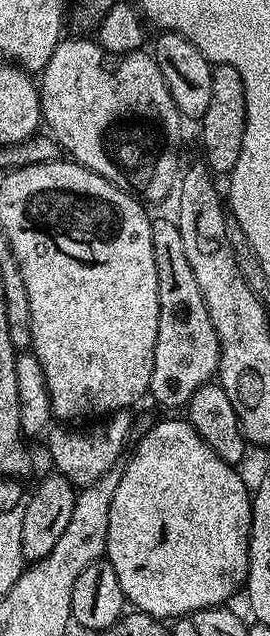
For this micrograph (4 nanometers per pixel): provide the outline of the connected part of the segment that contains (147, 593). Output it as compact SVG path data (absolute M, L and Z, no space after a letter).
M169 418L166 422L157 422L137 442L137 451L129 458L129 463L121 470L121 479L115 488L115 496L111 496L111 516L107 524L107 544L105 558L115 568L115 576L119 576L119 588L123 588L126 603L140 613L150 614L158 620L176 620L184 614L193 614L196 610L206 610L212 606L228 603L229 597L237 589L246 585L249 576L249 533L253 527L253 500L251 491L244 486L236 465L227 463L214 452L209 445L195 432L188 420L181 422L177 418Z

